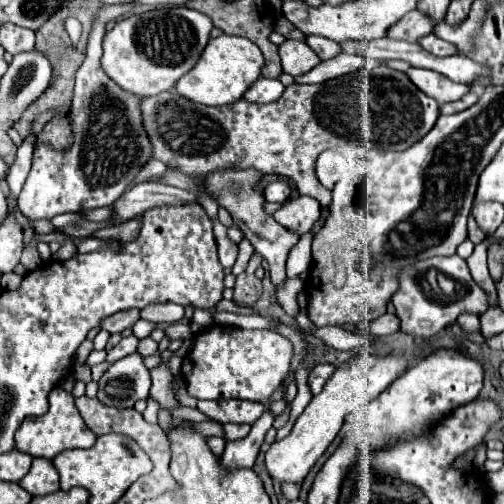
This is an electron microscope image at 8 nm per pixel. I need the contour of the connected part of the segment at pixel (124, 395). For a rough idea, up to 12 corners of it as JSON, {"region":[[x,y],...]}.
{"region":[[135,352],[99,380],[97,398],[113,408],[147,400],[149,370]]}

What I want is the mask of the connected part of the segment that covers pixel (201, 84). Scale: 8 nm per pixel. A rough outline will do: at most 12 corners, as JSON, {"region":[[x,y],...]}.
{"region":[[221,34],[173,90],[205,106],[243,98],[261,76],[251,40]]}

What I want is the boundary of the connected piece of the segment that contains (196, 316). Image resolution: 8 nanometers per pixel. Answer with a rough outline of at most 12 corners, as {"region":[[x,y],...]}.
{"region":[[195,310],[191,322],[202,327],[214,323],[211,310]]}

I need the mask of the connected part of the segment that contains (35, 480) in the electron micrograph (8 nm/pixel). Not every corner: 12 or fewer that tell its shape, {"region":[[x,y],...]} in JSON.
{"region":[[33,458],[19,482],[31,496],[59,490],[59,474],[51,460]]}

